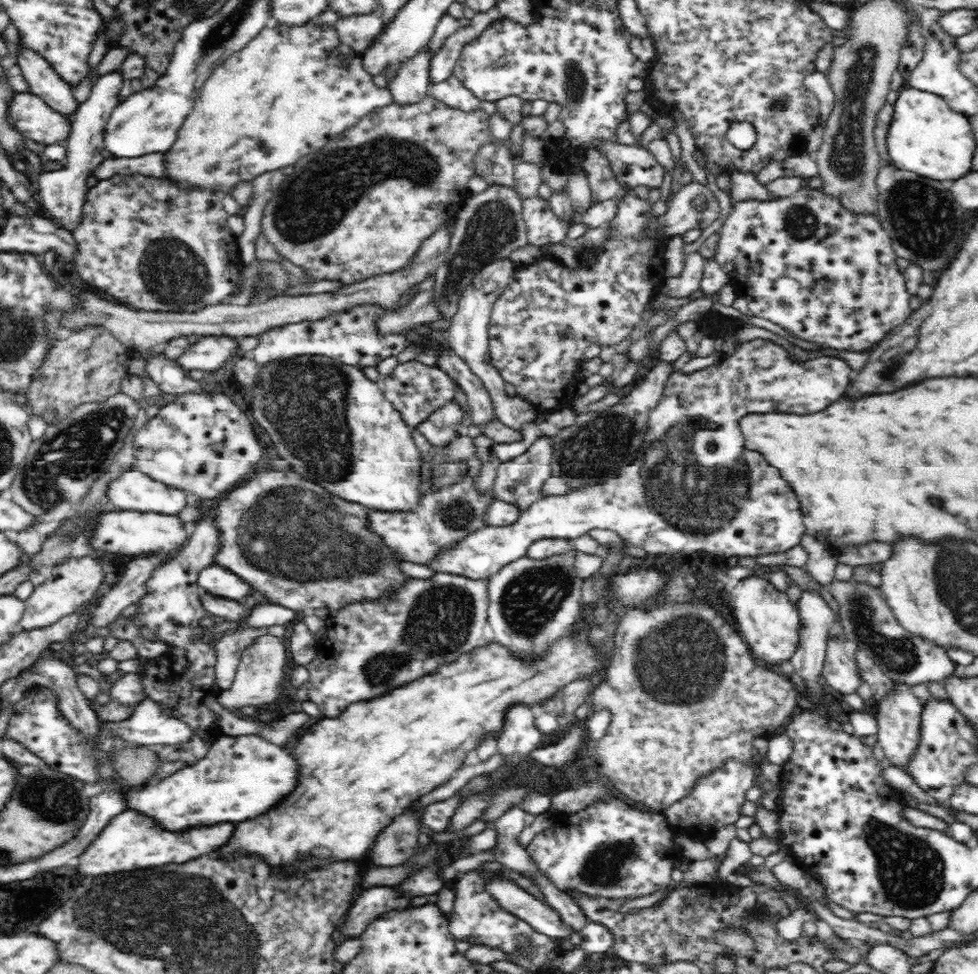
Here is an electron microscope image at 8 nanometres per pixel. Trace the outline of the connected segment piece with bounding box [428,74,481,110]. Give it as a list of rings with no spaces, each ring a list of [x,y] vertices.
[[[450,74],[446,80],[430,85],[428,95],[436,97],[448,106],[472,110],[479,108],[480,99],[463,85],[463,82],[455,74]]]

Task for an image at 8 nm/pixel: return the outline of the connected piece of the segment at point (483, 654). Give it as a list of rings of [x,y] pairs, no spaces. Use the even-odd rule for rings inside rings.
[[[566,636],[558,640],[542,660],[532,664],[512,656],[508,649],[493,640],[439,666],[432,674],[379,693],[375,699],[348,704],[340,716],[312,720],[314,724],[298,736],[300,740],[292,750],[300,772],[300,786],[266,814],[236,824],[232,840],[216,854],[220,858],[234,858],[234,854],[258,856],[274,868],[284,868],[279,872],[286,874],[289,880],[298,879],[316,868],[326,868],[336,860],[362,859],[378,834],[396,816],[405,814],[421,797],[451,779],[486,732],[502,730],[504,710],[510,704],[525,702],[541,707],[540,702],[548,696],[551,700],[564,684],[578,676],[600,672],[602,656],[586,642],[586,636],[582,636],[580,642]]]

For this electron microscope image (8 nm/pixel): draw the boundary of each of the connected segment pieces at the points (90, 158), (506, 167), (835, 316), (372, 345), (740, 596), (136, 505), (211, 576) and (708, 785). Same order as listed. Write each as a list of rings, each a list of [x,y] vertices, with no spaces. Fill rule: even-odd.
[[[115,70],[100,75],[91,88],[89,97],[79,103],[76,116],[72,122],[70,136],[64,144],[66,156],[65,169],[41,172],[38,177],[39,194],[44,208],[52,214],[53,218],[60,220],[62,228],[73,232],[83,219],[83,208],[86,198],[86,180],[108,155],[105,151],[104,129],[110,119],[111,112],[118,106],[118,92],[123,84],[120,71]]]
[[[502,142],[485,144],[477,152],[475,158],[475,174],[483,177],[488,186],[515,185],[514,165],[515,159]]]
[[[805,185],[798,192],[786,198],[738,200],[718,233],[719,241],[714,257],[727,274],[727,284],[734,287],[737,296],[741,295],[746,298],[752,315],[773,322],[788,333],[792,332],[794,337],[800,338],[800,340],[818,342],[818,344],[824,344],[835,350],[863,352],[879,344],[892,330],[899,327],[900,324],[904,324],[912,316],[914,310],[909,305],[910,294],[907,292],[903,273],[896,265],[897,256],[892,249],[890,235],[882,228],[880,219],[877,215],[860,215],[846,210],[838,199],[826,195],[822,189],[811,189]]]
[[[366,305],[355,306],[349,311],[339,312],[318,321],[302,321],[274,328],[258,335],[258,346],[250,352],[250,356],[258,366],[280,363],[284,360],[300,356],[324,356],[347,366],[364,369],[376,367],[388,357],[400,355],[407,347],[405,334],[388,334],[379,336],[375,321],[381,316],[382,307]]]
[[[753,573],[737,582],[730,591],[727,595],[729,605],[734,608],[740,634],[752,648],[753,655],[763,662],[776,666],[788,661],[798,646],[800,617],[796,603],[792,603],[785,592],[781,593],[765,573]]]
[[[128,468],[108,486],[104,500],[119,510],[176,515],[186,506],[187,495],[135,468]]]
[[[216,564],[200,570],[197,583],[202,592],[238,602],[254,593],[254,588],[244,579]]]
[[[728,759],[722,768],[716,769],[710,775],[700,779],[688,798],[678,800],[662,814],[665,815],[669,825],[678,832],[702,843],[710,841],[720,828],[740,819],[742,806],[747,800],[745,798],[746,791],[750,790],[757,782],[758,774],[758,763],[744,764],[738,763],[734,759]]]

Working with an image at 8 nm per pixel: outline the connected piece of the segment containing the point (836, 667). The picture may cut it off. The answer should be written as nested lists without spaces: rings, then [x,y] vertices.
[[[830,638],[826,641],[826,656],[822,666],[822,679],[832,692],[855,692],[861,684],[854,646],[848,640]]]

